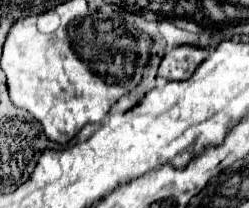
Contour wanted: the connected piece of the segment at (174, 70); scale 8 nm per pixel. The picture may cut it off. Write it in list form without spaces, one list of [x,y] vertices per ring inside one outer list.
[[[181,44],[169,52],[165,52],[161,66],[159,66],[159,76],[167,80],[187,80],[197,64],[209,56],[209,48],[197,46],[197,44]]]

